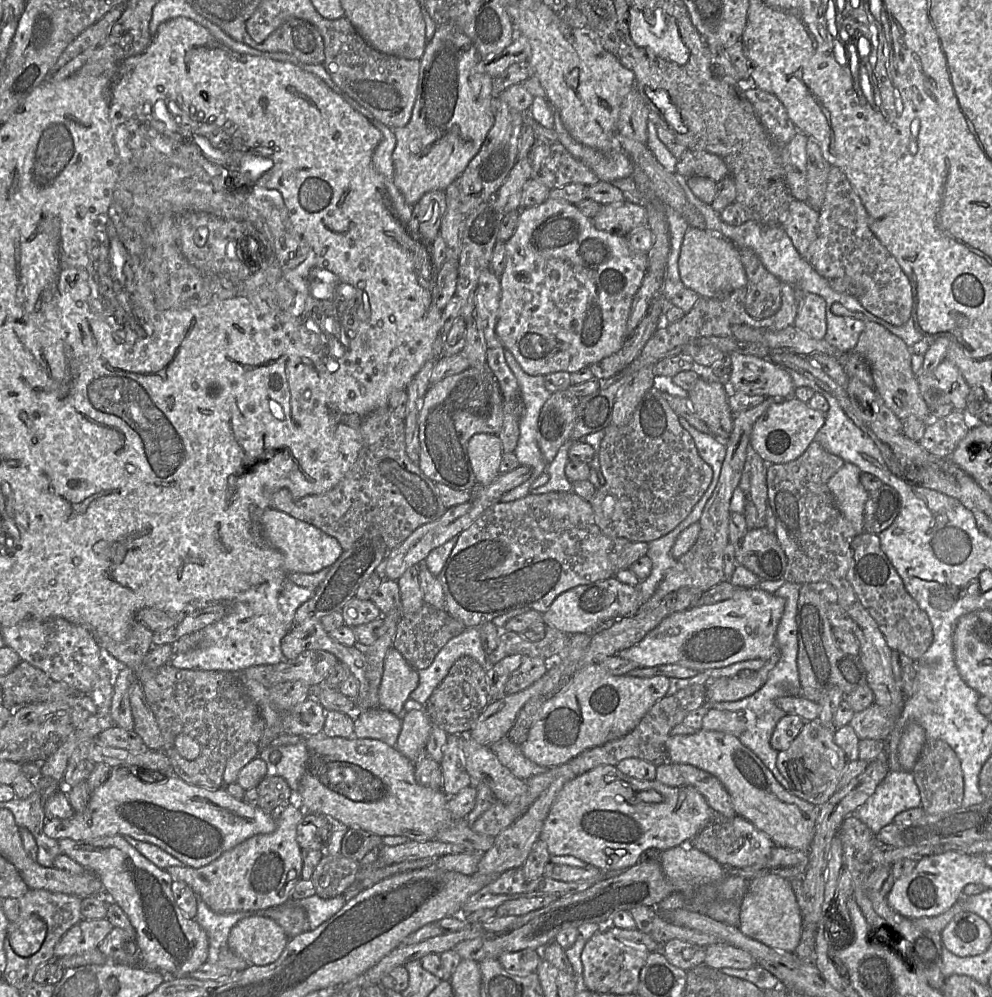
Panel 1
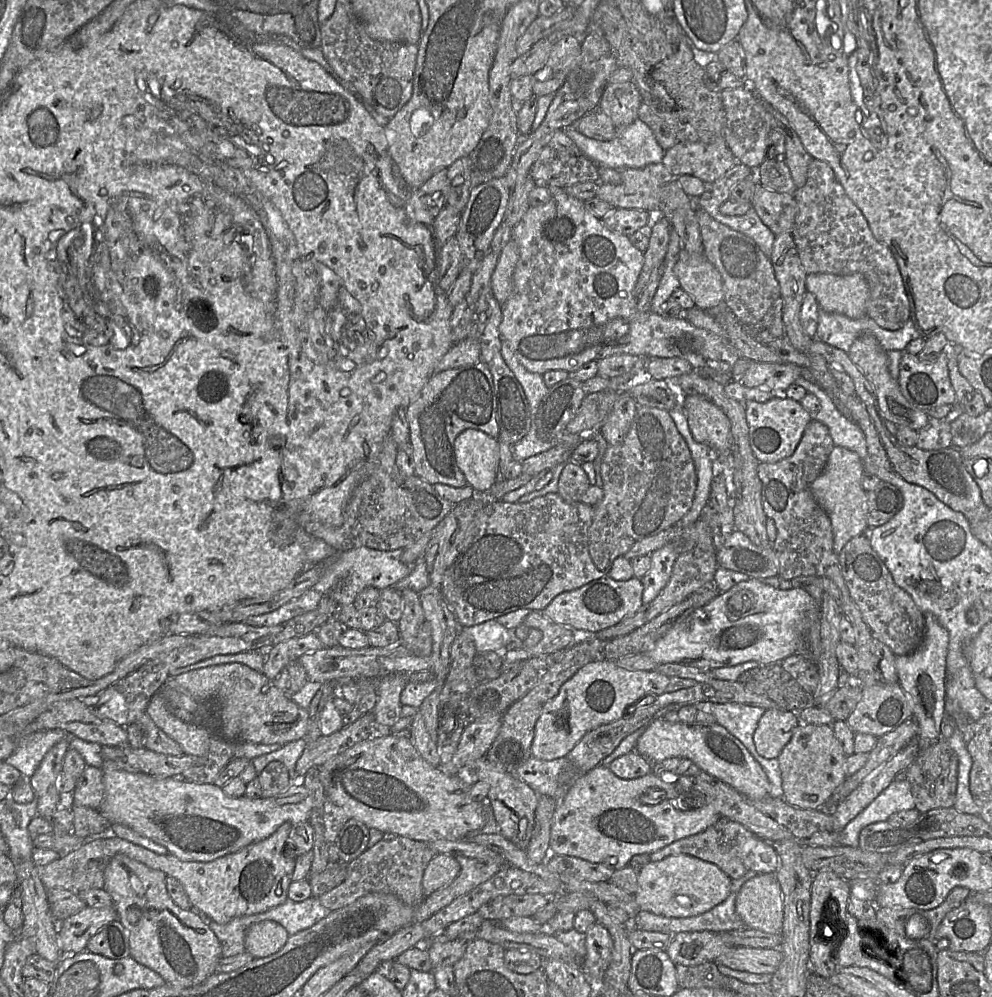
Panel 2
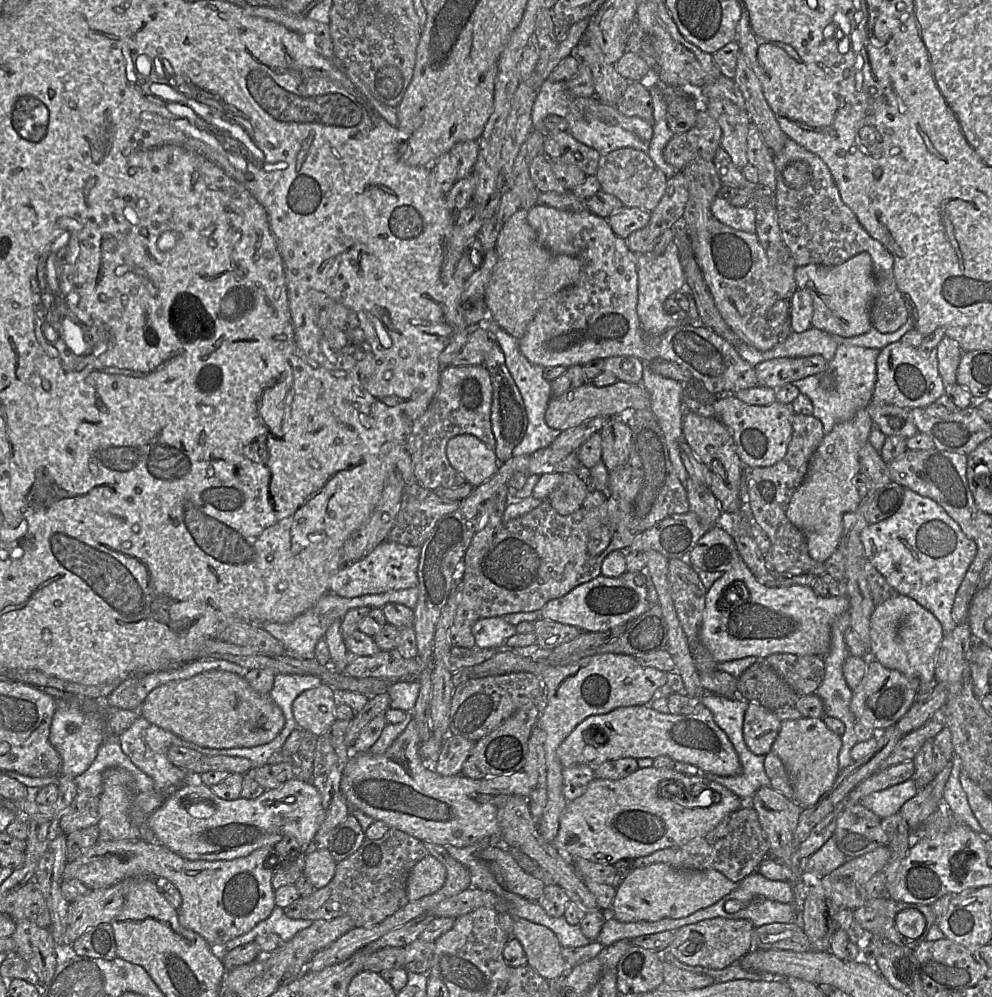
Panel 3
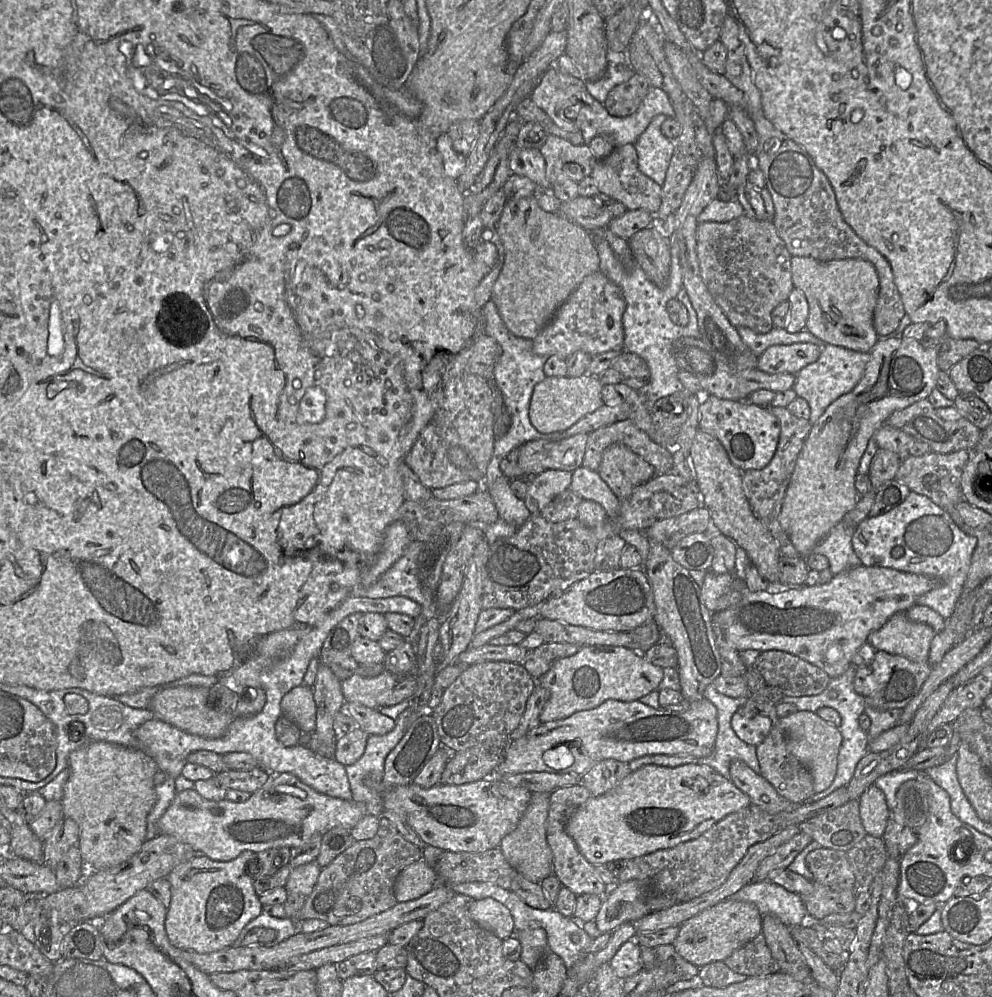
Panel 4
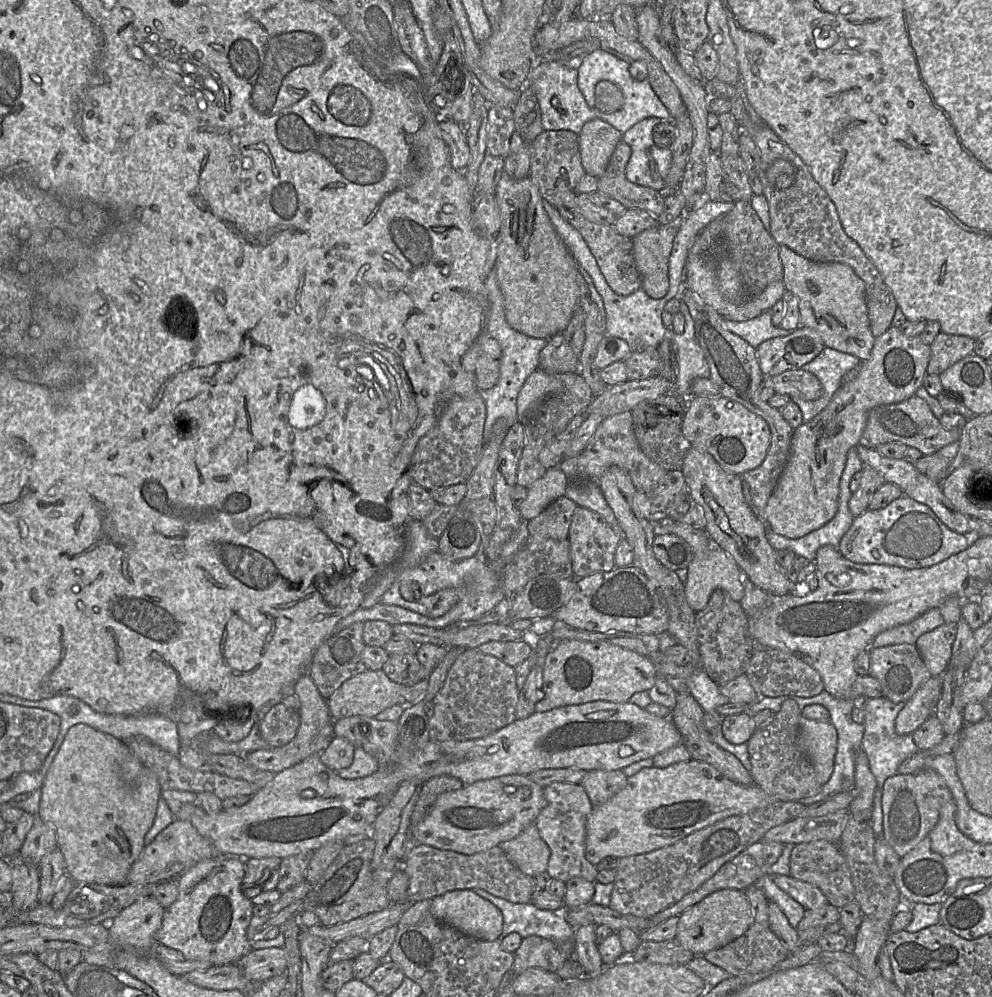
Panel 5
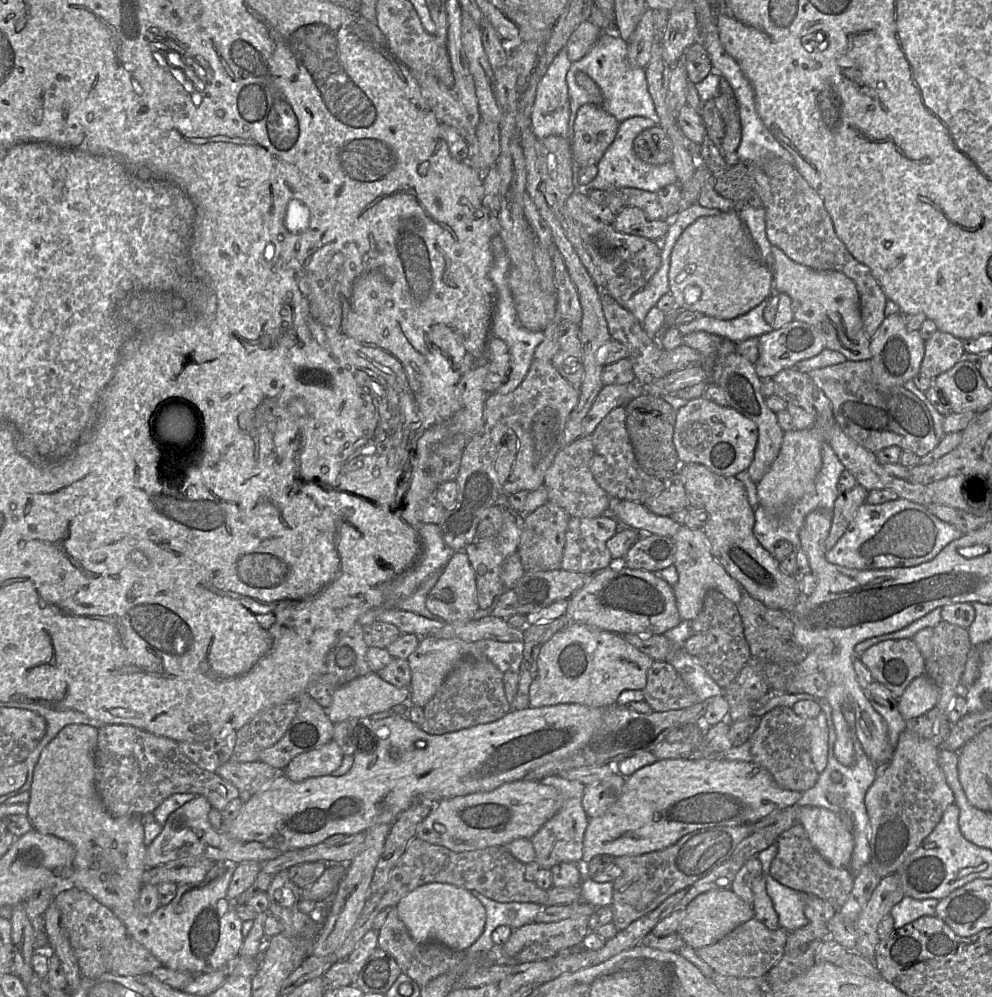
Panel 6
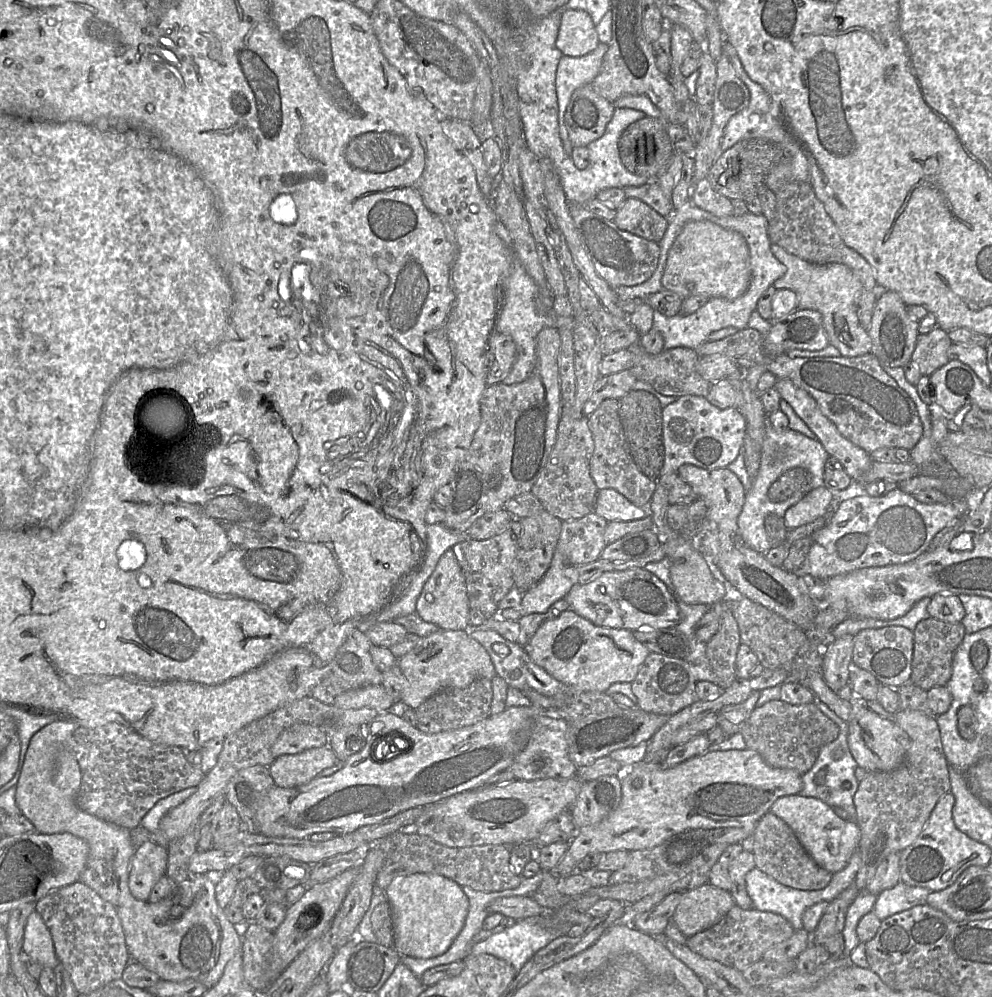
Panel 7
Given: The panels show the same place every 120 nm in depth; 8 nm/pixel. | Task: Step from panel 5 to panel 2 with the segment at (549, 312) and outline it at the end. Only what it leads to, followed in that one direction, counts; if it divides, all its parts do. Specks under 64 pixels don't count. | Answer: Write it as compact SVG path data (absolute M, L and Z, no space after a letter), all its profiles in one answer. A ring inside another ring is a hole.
M510 240L498 256L491 276L491 291L497 302L502 305L513 291L513 273L519 259L518 247Z

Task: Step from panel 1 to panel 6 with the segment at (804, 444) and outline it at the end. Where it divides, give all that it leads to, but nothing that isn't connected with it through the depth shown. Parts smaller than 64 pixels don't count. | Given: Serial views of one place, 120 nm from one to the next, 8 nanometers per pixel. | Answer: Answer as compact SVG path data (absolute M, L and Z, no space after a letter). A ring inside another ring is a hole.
M700 396L677 409L673 443L680 464L698 463L719 475L735 476L749 468L757 441L757 424L730 406L721 406Z

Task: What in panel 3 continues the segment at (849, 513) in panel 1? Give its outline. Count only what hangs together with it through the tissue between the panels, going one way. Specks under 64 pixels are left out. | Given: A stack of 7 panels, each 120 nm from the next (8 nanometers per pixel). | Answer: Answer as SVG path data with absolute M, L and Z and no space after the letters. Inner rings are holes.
M870 406L858 410L852 419L837 423L811 456L806 476L790 500L786 515L804 532L809 555L815 561L824 563L837 550L843 516L855 511L862 500L857 488L860 451L869 441L873 427Z

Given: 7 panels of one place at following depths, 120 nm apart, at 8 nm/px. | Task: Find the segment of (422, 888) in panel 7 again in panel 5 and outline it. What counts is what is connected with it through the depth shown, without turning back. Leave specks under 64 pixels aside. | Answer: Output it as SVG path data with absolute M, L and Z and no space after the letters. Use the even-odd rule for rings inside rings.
M472 889L453 890L434 897L431 912L438 920L480 940L497 941L503 930L503 915L499 908Z

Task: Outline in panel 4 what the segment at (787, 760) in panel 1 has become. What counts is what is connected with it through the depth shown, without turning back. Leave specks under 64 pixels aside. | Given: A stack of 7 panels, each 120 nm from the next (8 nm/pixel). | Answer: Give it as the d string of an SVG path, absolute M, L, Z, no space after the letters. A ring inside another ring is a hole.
M797 711L774 721L785 736L787 750L804 766L813 778L814 793L826 790L836 774L837 756L842 742L839 729L821 719L816 713Z

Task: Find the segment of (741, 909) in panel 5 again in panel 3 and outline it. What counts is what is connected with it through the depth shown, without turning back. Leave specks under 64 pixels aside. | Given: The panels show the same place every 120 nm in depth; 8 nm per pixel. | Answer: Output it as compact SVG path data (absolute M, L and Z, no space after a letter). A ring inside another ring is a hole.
M712 918L681 927L668 946L670 952L689 966L723 969L740 961L753 947L755 927L747 919Z

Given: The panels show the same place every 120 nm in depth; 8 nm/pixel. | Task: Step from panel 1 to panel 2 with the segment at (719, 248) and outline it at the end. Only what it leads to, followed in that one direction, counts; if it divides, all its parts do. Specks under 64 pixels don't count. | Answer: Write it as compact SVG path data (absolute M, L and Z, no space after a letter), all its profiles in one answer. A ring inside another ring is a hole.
M681 249L674 267L674 273L680 282L680 288L692 297L696 308L705 311L724 303L724 289L721 275L704 255L691 255Z

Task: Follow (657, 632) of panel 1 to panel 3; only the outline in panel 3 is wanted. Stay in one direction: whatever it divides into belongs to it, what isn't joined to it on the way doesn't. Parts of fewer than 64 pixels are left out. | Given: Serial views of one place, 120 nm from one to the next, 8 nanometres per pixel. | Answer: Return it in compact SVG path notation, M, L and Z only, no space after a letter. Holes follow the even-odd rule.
M739 562L732 569L723 573L707 590L704 617L700 639L706 649L718 663L755 656L764 659L771 654L816 655L824 658L830 651L831 626L843 612L849 611L850 599L846 593L821 597L809 586L792 585L788 587L767 587L761 583L746 566ZM735 581L741 581L748 589L747 600L730 600L723 597L726 588Z

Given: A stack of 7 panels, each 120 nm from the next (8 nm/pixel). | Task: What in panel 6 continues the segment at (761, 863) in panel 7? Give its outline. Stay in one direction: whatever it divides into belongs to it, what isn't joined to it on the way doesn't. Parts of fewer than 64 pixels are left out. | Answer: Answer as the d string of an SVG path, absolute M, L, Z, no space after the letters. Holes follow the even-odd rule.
M801 824L783 831L775 844L778 851L768 875L784 886L829 902L836 911L846 903L853 888L854 874L848 868L836 868L829 864L811 844Z

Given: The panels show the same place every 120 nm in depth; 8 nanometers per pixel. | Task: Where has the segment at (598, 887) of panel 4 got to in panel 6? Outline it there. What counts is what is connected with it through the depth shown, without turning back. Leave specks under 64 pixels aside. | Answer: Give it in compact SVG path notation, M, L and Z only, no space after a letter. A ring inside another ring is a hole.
M558 774L547 776L540 782L555 787L561 793L562 805L555 815L530 838L535 850L536 861L540 868L548 870L562 862L582 866L583 838L589 820L582 806L585 785L575 780L568 780Z

